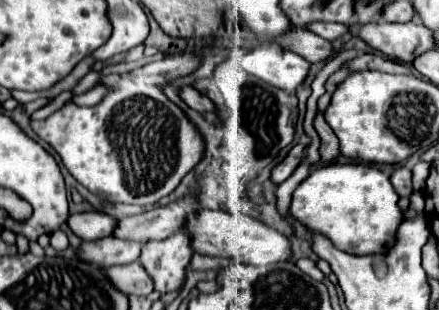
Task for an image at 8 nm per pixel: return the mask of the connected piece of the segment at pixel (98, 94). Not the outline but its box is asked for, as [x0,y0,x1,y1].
[71,83,107,107]

